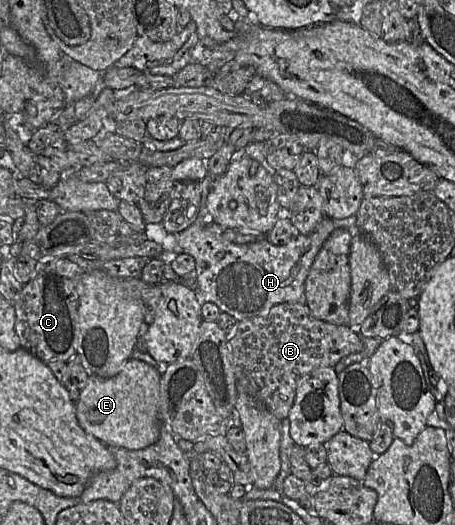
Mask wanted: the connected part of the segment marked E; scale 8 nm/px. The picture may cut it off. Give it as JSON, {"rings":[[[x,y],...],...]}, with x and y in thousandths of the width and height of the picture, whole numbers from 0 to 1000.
{"rings":[[[292,682],[281,684],[251,718],[196,714],[187,739],[165,766],[176,813],[235,850],[305,857],[338,846],[352,827],[354,716],[345,701]]]}

